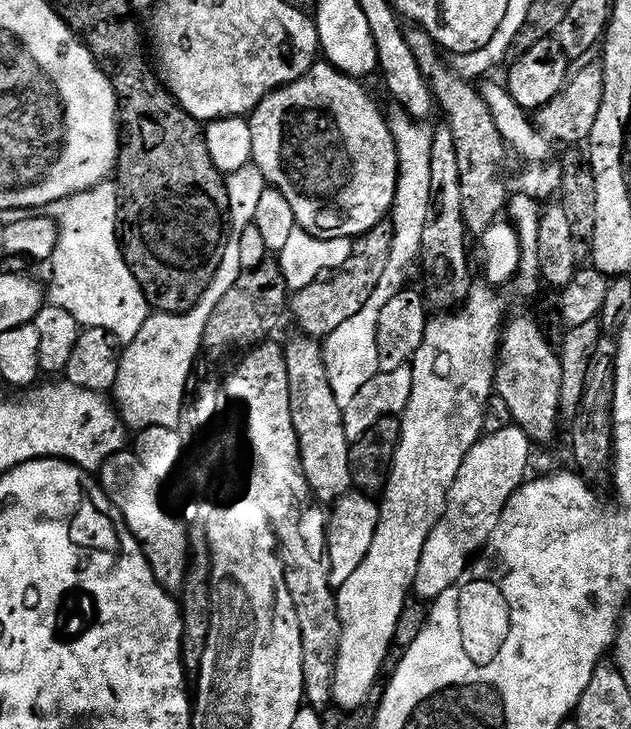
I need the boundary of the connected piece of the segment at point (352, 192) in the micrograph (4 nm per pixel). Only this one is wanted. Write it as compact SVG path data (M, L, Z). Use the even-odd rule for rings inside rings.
M317 62L313 68L302 78L298 78L293 84L287 84L284 88L279 88L277 92L270 95L250 113L250 123L253 132L253 154L251 163L256 165L258 170L262 170L265 185L279 190L282 198L290 202L290 210L294 210L296 215L296 226L309 235L321 238L349 237L359 238L366 235L370 230L381 227L389 219L392 211L392 203L396 197L396 183L398 182L398 154L396 153L396 143L392 137L392 131L388 128L388 121L385 113L380 113L378 105L372 101L372 96L363 88L361 81L354 76L345 76L339 72L333 64L327 62Z

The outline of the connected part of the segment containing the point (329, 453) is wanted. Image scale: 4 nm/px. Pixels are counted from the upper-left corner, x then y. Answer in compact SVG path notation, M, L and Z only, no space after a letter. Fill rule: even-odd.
M296 334L284 348L284 357L290 378L291 410L294 418L295 430L300 442L300 461L308 484L312 487L312 495L317 501L335 502L347 494L353 487L352 467L350 466L350 442L346 438L344 425L344 409L334 398L334 390L330 386L330 378L326 374L324 365L324 350L319 339L303 334Z

